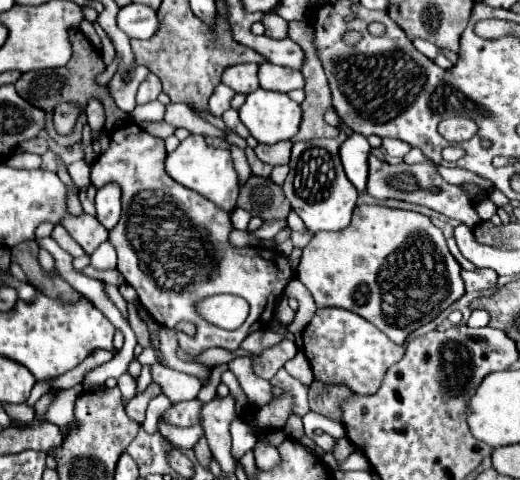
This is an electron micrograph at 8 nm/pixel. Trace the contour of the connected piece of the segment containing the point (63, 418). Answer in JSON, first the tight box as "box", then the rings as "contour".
{"box":[44,386,82,427],"contour":[[[74,386],[68,390],[62,390],[60,396],[56,398],[56,402],[48,408],[44,419],[48,420],[59,427],[64,427],[74,420],[74,400],[76,396],[82,392],[82,386]]]}

